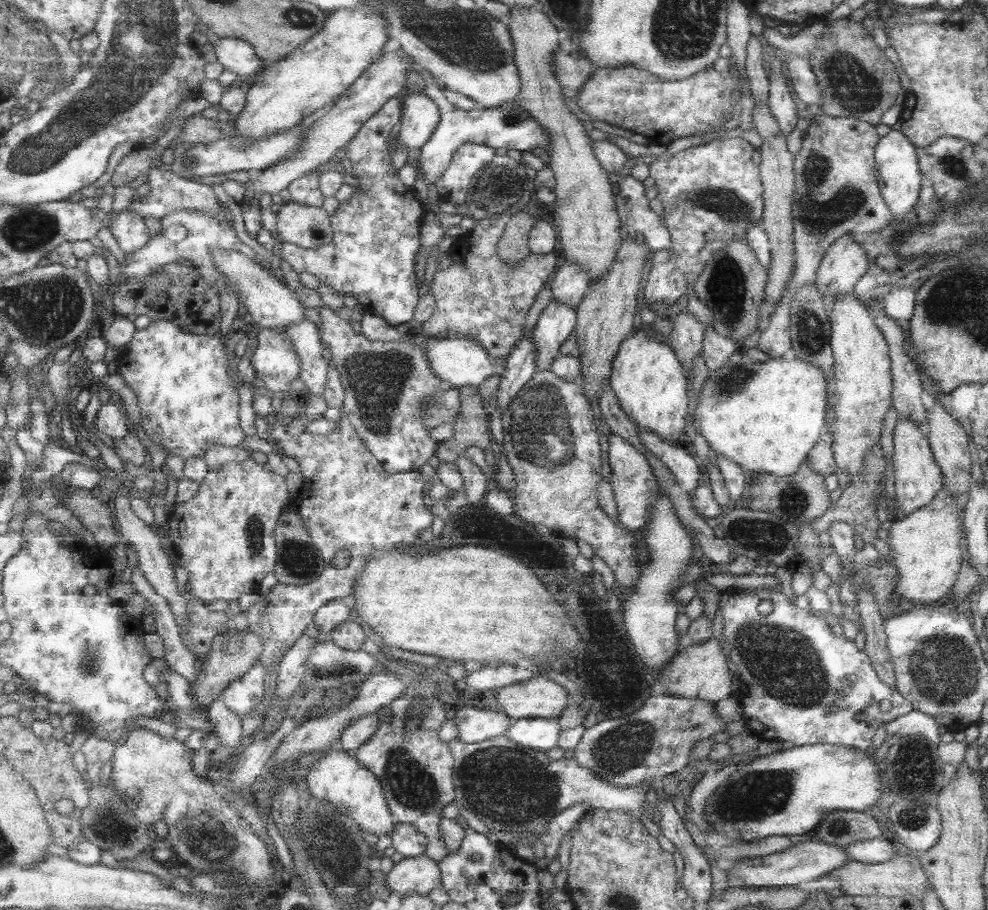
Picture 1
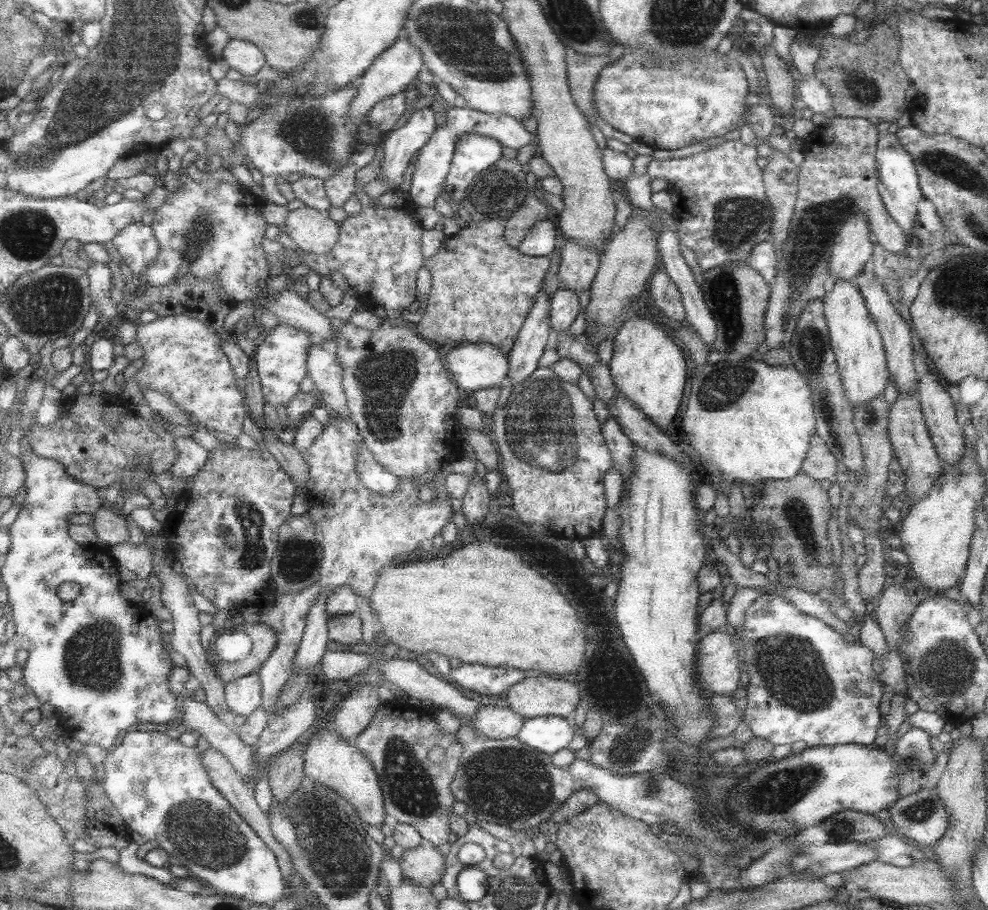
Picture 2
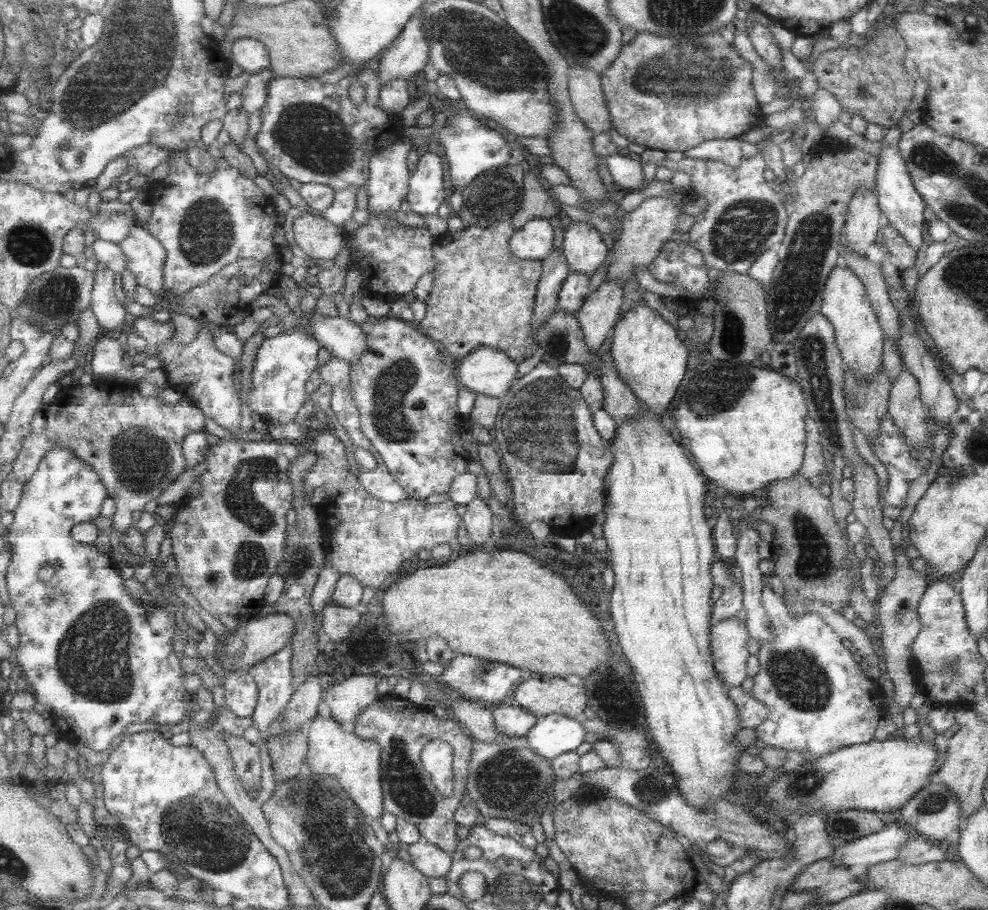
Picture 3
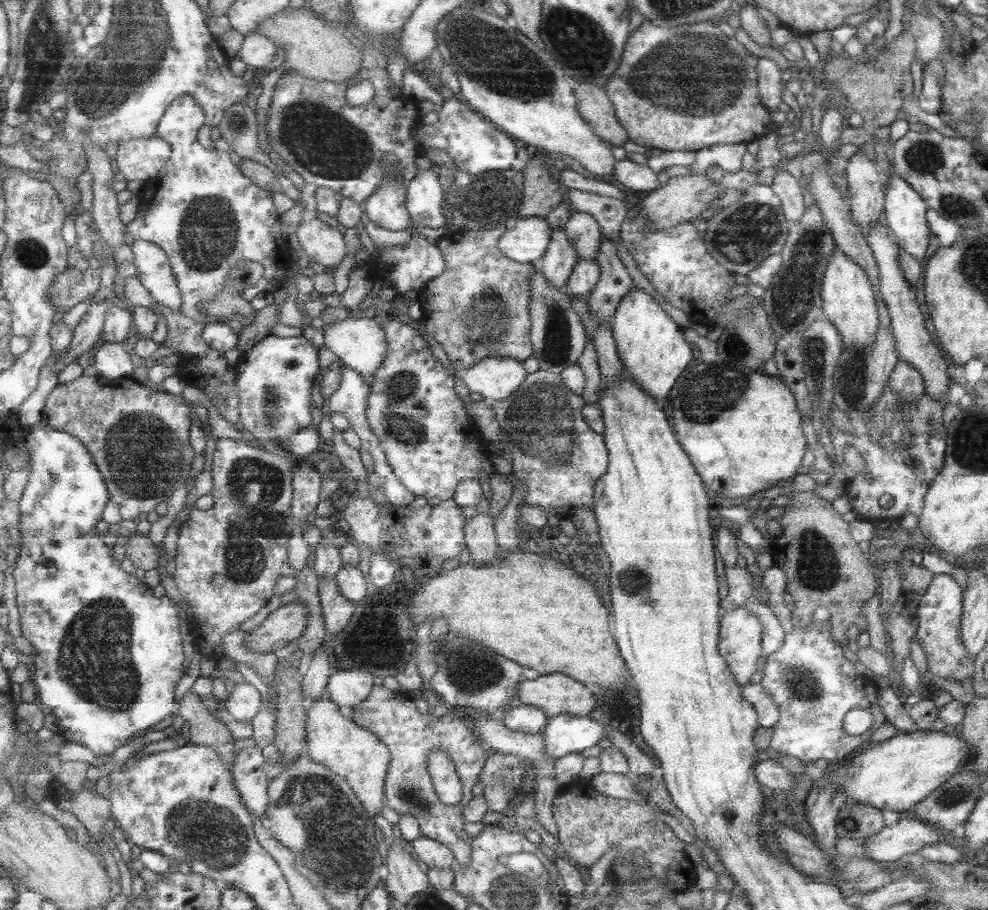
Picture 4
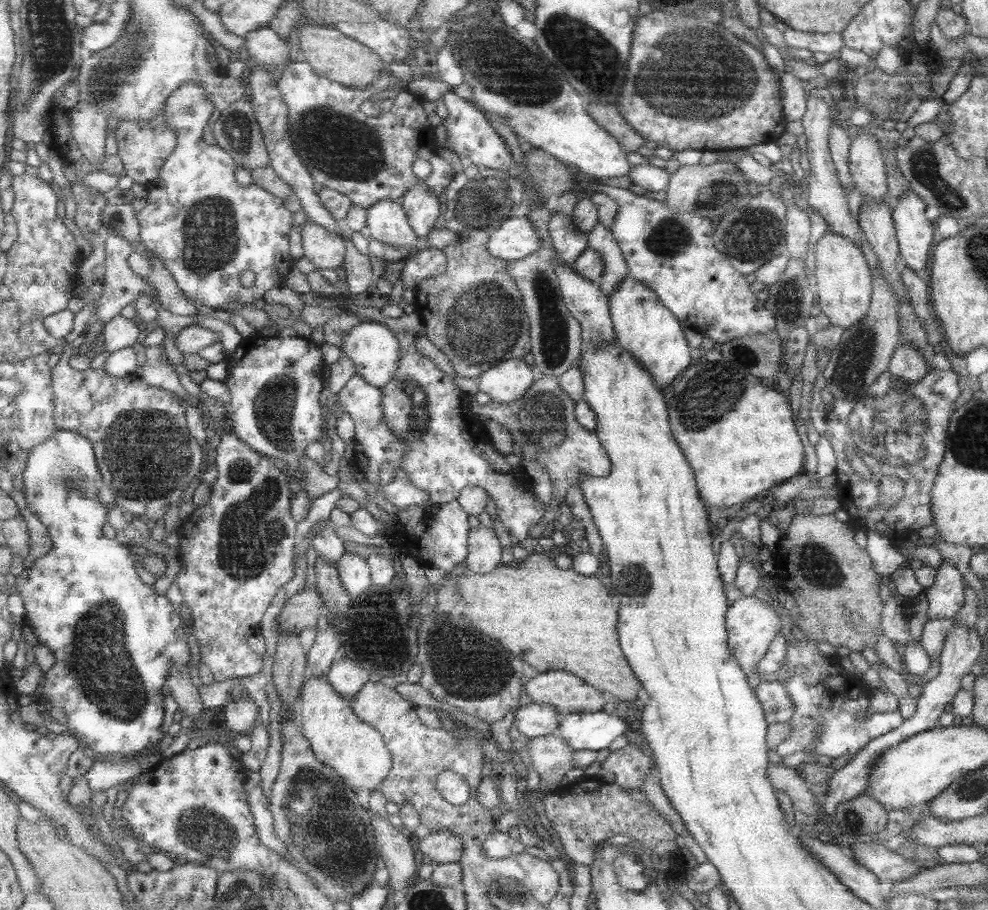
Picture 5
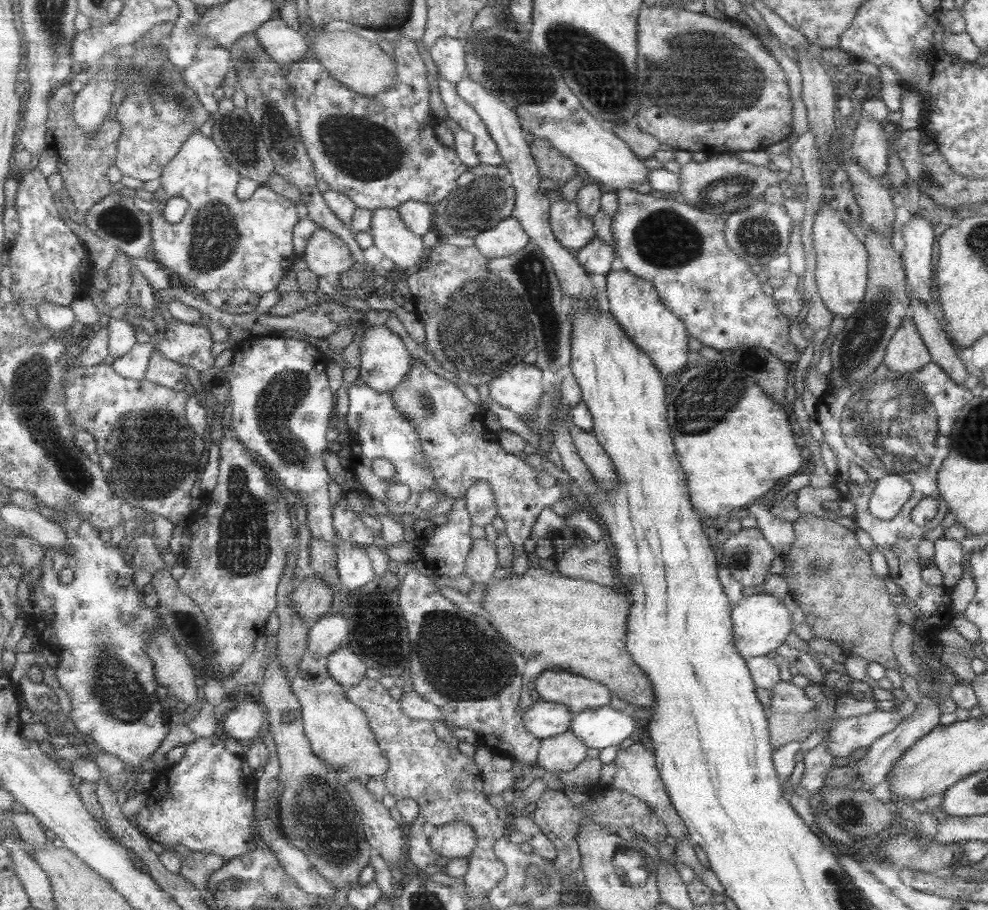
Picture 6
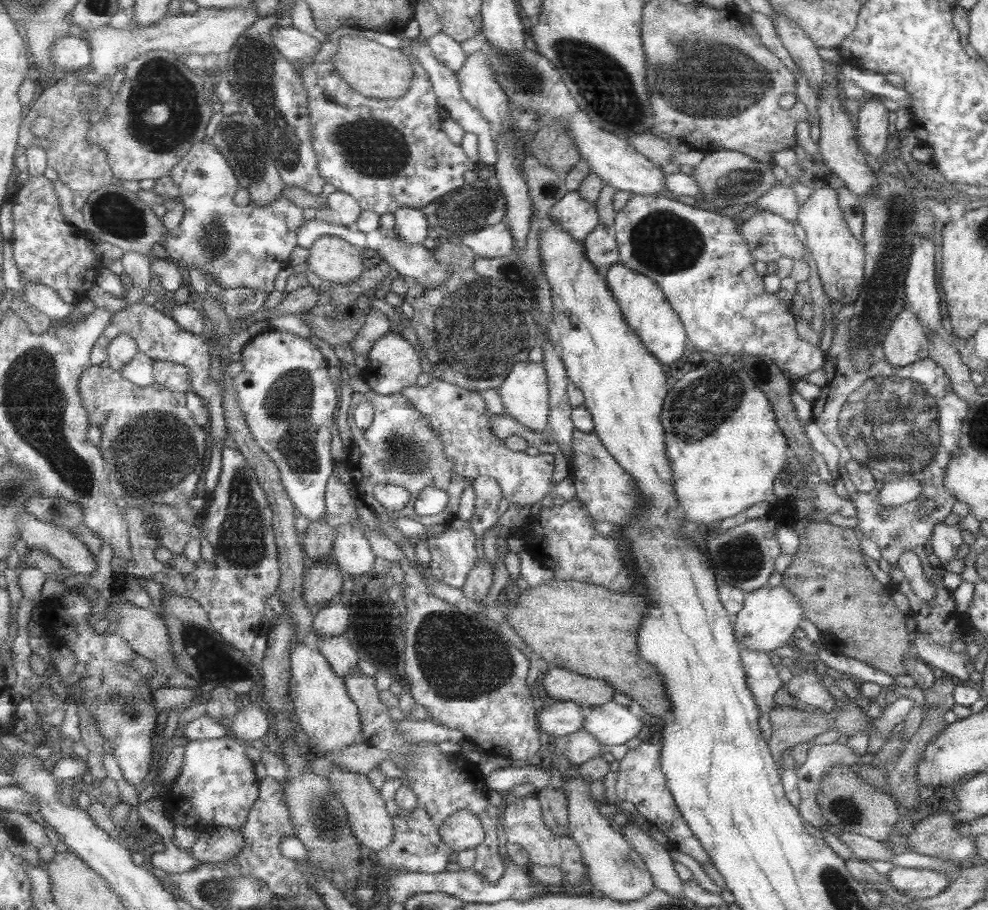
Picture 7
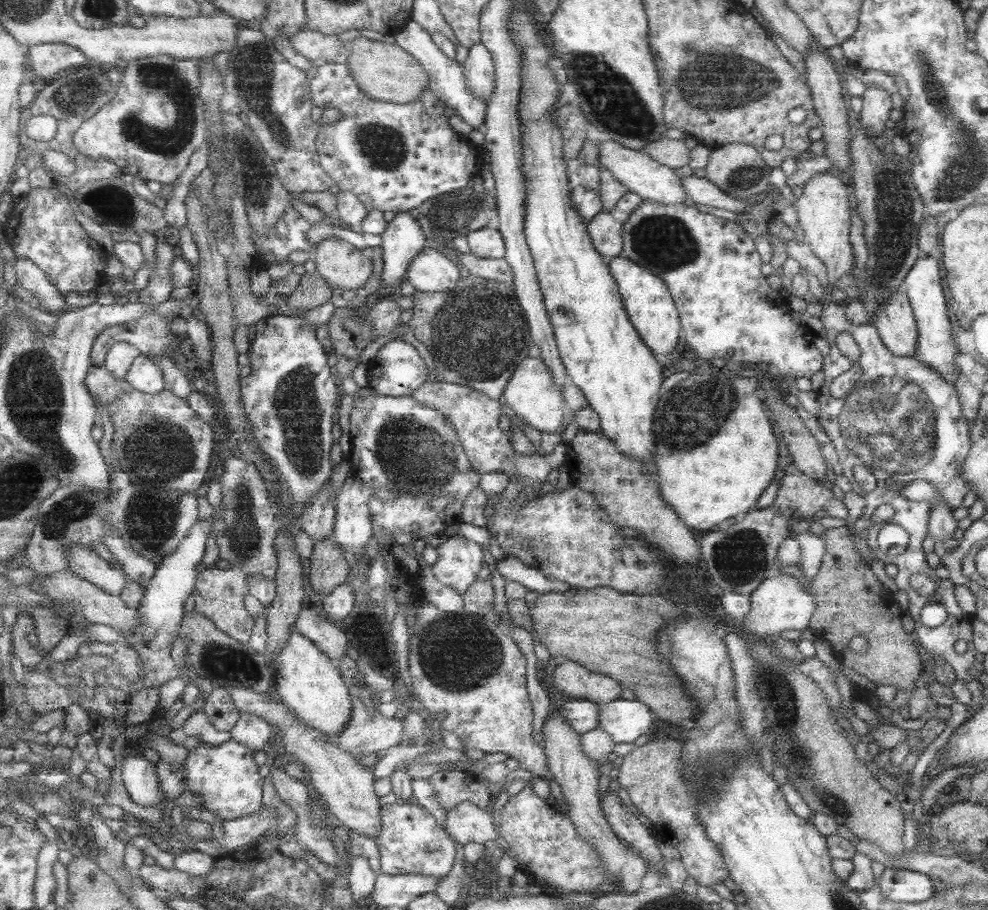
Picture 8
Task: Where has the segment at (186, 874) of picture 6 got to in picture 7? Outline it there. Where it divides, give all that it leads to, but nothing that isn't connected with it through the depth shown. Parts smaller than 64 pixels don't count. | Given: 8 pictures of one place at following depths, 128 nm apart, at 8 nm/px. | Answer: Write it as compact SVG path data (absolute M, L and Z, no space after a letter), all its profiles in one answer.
M231 829L203 831L190 850L196 858L197 866L207 863L225 862L241 852L245 844L244 836Z

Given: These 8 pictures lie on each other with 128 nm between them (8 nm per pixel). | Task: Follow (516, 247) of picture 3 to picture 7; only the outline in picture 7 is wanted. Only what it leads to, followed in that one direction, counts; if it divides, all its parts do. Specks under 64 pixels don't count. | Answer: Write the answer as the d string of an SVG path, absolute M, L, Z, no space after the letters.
M503 221L482 228L473 234L461 238L476 257L498 258L509 254L514 248L510 230Z

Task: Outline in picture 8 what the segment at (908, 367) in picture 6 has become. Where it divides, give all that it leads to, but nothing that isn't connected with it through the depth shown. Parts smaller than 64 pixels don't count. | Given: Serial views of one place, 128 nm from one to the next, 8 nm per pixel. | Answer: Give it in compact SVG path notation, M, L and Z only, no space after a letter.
M902 288L885 299L883 307L874 315L872 325L881 343L893 356L913 356L917 332L909 300Z

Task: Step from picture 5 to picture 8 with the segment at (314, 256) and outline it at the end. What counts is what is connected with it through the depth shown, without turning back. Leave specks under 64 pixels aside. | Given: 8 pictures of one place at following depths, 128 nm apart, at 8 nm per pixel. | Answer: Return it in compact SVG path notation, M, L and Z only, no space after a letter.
M333 238L324 240L317 245L313 261L316 264L315 272L333 288L359 290L373 276L373 260L370 257L369 250L360 249L353 246L353 243Z

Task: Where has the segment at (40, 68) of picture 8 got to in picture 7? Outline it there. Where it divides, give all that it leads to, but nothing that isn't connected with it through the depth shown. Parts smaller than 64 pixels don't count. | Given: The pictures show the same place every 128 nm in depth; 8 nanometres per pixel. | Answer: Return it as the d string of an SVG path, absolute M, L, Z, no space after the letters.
M79 35L60 38L52 46L51 54L57 70L64 73L85 68L92 62L90 42Z

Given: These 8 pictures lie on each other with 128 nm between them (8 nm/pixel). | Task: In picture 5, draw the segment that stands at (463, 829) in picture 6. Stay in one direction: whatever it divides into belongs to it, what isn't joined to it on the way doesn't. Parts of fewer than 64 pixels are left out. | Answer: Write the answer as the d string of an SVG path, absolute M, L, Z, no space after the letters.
M451 831L430 833L419 840L418 849L432 860L433 865L459 862L464 844Z

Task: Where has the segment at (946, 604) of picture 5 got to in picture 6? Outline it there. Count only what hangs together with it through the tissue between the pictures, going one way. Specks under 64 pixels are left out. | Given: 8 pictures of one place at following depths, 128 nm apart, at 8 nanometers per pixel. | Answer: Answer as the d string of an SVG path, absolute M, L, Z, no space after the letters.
M940 537L933 543L933 558L931 565L941 571L942 586L945 599L949 602L949 594L962 574L962 559L964 552L961 551L959 541Z

